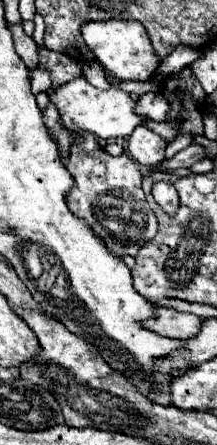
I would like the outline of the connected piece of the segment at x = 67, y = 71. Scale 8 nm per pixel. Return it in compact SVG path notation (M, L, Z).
M38 47L38 63L50 73L52 91L54 91L54 87L62 87L60 83L68 83L70 79L76 79L78 75L82 75L82 65L76 59L64 55L64 53L48 51L44 47Z

